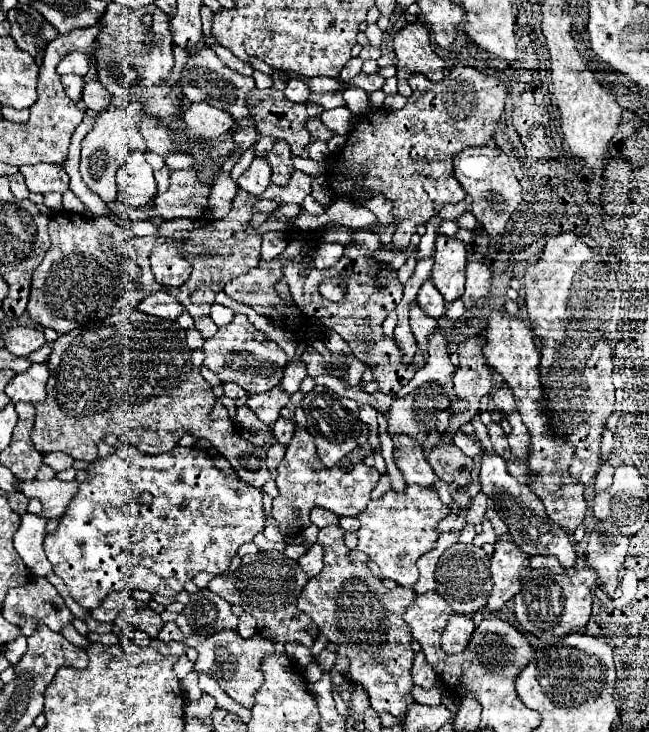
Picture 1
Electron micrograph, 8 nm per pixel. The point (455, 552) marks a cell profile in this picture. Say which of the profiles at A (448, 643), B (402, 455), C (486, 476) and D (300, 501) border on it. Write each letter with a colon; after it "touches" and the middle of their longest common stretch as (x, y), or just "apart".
A: touches (461, 614)
B: apart
C: apart
D: apart

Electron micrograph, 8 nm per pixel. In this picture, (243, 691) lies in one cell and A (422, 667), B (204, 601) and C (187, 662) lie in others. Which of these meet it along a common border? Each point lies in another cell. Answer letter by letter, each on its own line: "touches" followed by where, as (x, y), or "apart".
A: apart
B: touches (214, 633)
C: touches (195, 651)

